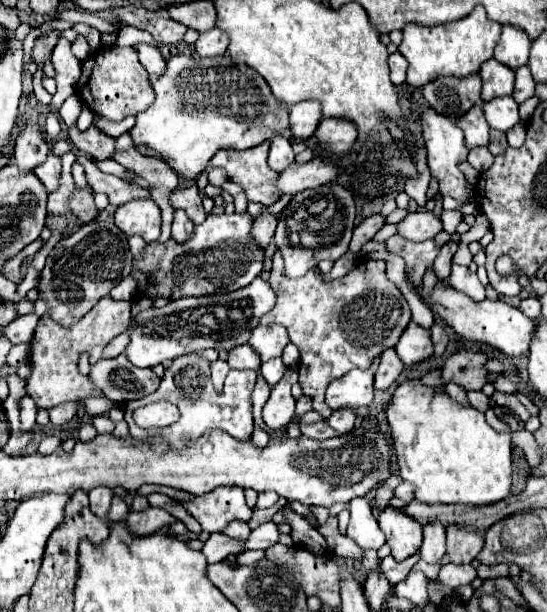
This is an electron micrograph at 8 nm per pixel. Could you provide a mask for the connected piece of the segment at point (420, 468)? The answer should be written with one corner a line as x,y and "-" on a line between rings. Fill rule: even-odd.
419,379
403,381
387,407
387,421
399,459
401,479
415,485
415,499
421,503
463,503
463,505
489,505
507,499
511,493
511,435
519,429
517,421
511,431
499,433
471,405
461,405
445,391
423,385

